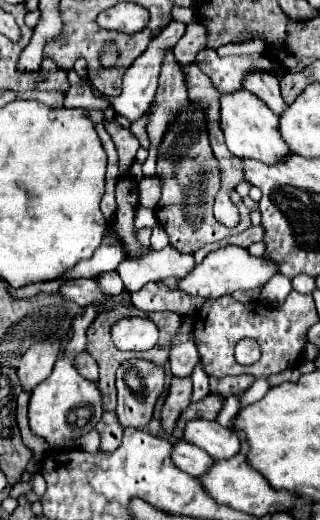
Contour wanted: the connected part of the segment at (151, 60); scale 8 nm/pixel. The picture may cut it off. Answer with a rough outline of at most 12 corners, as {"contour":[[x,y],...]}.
{"contour":[[172,21],[124,71],[122,93],[104,97],[136,121],[150,109],[166,49],[186,25]]}

